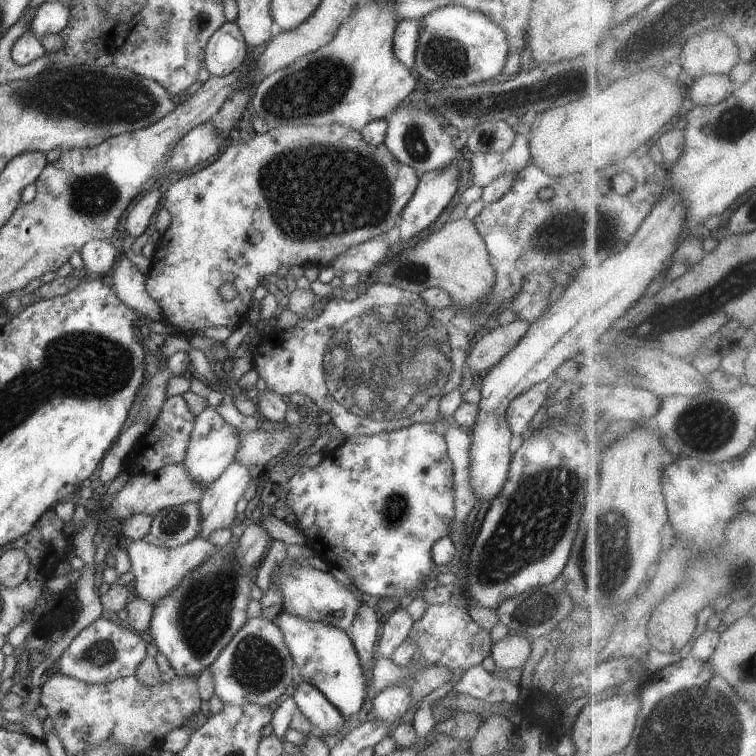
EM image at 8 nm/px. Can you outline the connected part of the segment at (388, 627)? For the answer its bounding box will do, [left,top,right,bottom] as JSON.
[378,607,415,657]

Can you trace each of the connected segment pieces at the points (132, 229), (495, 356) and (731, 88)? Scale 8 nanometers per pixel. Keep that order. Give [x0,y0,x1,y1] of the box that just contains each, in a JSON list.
[[122,190,162,238],[465,319,531,375],[690,75,738,105]]

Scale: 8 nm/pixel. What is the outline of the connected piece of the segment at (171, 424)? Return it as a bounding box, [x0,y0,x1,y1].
[126,395,197,476]

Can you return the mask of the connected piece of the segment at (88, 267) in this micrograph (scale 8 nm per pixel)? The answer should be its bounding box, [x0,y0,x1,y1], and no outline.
[79,239,116,278]

